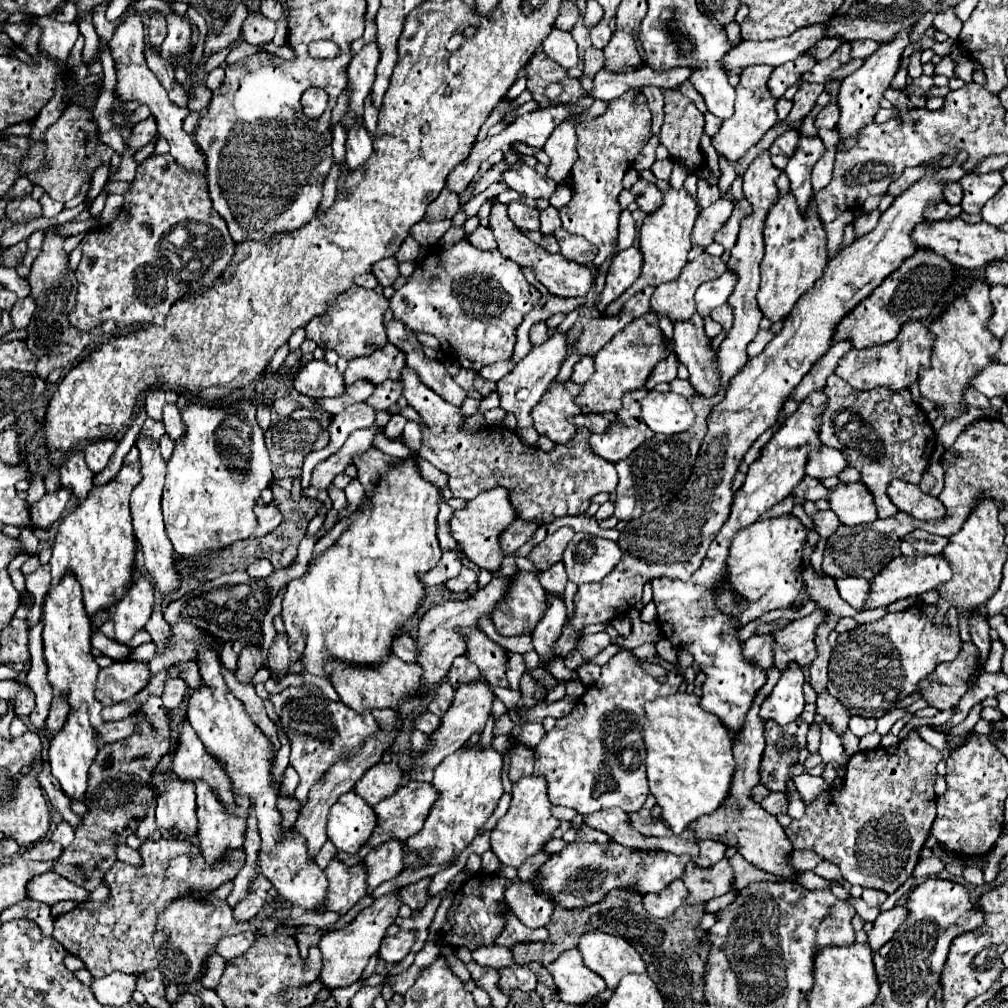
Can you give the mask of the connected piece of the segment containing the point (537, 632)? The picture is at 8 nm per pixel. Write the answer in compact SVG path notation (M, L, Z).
M548 594L548 610L540 618L540 624L536 624L536 628L532 630L534 648L542 658L556 656L554 654L554 642L558 640L558 636L562 632L564 620L566 620L564 598Z

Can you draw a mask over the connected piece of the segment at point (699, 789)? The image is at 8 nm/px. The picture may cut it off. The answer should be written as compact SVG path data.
M676 692L644 704L648 716L644 744L650 794L662 808L662 820L674 834L686 830L698 816L714 812L728 796L734 774L730 732L714 714L702 710L698 702L696 694Z

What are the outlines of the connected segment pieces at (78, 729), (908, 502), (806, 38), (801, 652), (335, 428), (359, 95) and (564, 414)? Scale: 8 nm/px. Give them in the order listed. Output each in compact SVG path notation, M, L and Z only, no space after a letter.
M78 708L76 712L70 712L62 730L56 732L56 736L50 740L50 750L48 750L52 776L58 778L60 786L68 798L82 800L86 786L88 786L86 784L88 782L88 768L94 762L96 752L98 752L98 746L96 746L94 728L90 726L90 720L88 720L88 708Z
M892 480L886 488L892 504L918 518L918 520L940 520L944 518L944 506L938 498L924 494L916 484L908 484L904 480Z
M814 24L808 28L796 30L788 38L776 38L776 40L764 40L764 42L746 42L742 40L724 56L724 68L734 70L734 68L744 68L752 64L770 64L770 66L780 66L784 62L790 62L804 54L812 44L824 38L824 28L826 24Z
M814 610L810 616L796 618L788 622L782 630L776 630L772 634L774 638L774 668L780 668L780 672L786 668L786 664L796 662L800 668L808 666L816 658L816 646L814 646L814 634L818 624L826 618L824 610Z
M352 404L352 408L344 408L344 412L332 416L330 420L330 444L318 452L312 452L304 458L304 466L302 466L302 488L308 488L310 484L310 474L314 470L314 466L318 462L324 462L328 456L332 456L334 452L340 450L340 446L344 446L346 438L350 436L350 432L358 430L358 428L370 428L374 424L374 410L368 408L366 404Z
M372 40L354 56L352 64L348 66L348 84L352 86L348 108L354 110L358 116L362 114L364 98L374 84L378 60L380 60L380 50L376 48L376 40Z
M570 380L550 386L548 392L544 392L544 400L540 400L540 404L530 412L536 432L550 438L554 444L566 444L576 432L570 416L580 414L580 408L574 404L578 394L580 386Z

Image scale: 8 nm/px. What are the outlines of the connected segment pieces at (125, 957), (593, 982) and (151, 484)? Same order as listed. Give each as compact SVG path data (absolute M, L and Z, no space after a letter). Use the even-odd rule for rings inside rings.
M146 840L140 846L140 856L142 856L142 866L130 866L126 862L116 862L108 872L104 872L104 882L110 888L110 898L102 908L76 908L72 912L66 912L54 920L54 938L74 956L78 956L88 972L94 978L108 976L112 972L124 972L124 974L140 974L152 968L158 968L158 958L156 958L156 948L152 944L154 936L154 924L156 916L174 900L184 894L208 894L222 886L228 880L234 880L240 868L244 866L244 852L232 852L224 864L208 864L204 860L204 854L200 852L200 846L190 842L190 840Z
M576 948L566 950L556 962L546 966L554 978L560 1000L566 1004L582 1004L606 990L606 982L590 972L582 964L582 956Z
M138 438L136 448L140 452L142 480L132 490L132 496L130 496L130 512L132 512L134 536L136 536L136 542L142 548L144 564L146 564L150 576L154 578L162 598L166 600L174 590L178 590L178 584L180 584L180 576L178 576L178 572L174 568L176 560L172 556L172 544L170 544L170 540L166 536L164 520L162 520L162 512L160 512L160 500L162 500L162 488L164 488L164 476L166 476L166 462L162 460L160 448L152 438Z

